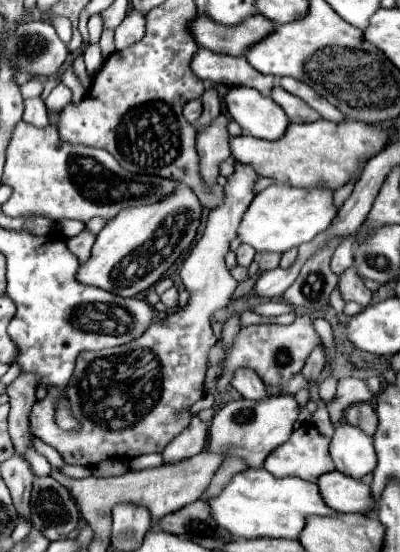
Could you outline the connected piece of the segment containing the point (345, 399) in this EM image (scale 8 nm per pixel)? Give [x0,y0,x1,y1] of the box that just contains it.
[328,378,372,424]

